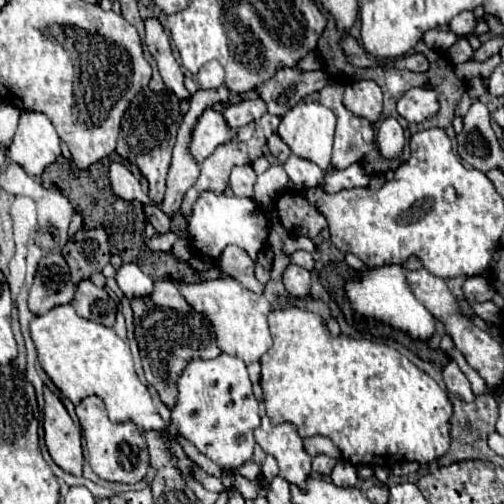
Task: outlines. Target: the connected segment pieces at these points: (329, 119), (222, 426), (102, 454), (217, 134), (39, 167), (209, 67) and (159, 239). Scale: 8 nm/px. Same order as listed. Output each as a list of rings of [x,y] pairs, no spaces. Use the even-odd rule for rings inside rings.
[[[299,103],[283,115],[277,133],[287,143],[293,155],[317,163],[323,171],[331,167],[331,149],[333,149],[333,133],[335,133],[335,115],[331,109],[323,107],[321,103]]]
[[[219,355],[217,359],[191,359],[177,379],[177,399],[171,407],[171,423],[213,463],[239,469],[253,457],[253,429],[259,425],[259,409],[251,391],[247,367],[241,359]]]
[[[97,395],[85,397],[75,411],[87,443],[89,465],[101,479],[117,481],[117,483],[137,483],[147,475],[149,453],[147,453],[145,437],[133,423],[111,423],[105,405]]]
[[[205,109],[203,115],[199,117],[199,123],[193,129],[191,155],[197,159],[197,163],[201,163],[219,145],[229,143],[229,139],[233,139],[233,135],[235,135],[235,131],[225,123],[223,113]]]
[[[21,111],[17,131],[9,147],[9,157],[35,177],[61,155],[59,143],[55,127],[43,113]]]
[[[217,61],[205,63],[205,65],[199,69],[199,73],[197,73],[197,81],[199,81],[199,87],[201,87],[201,89],[221,87],[223,81],[225,81],[225,71],[223,71],[221,63],[217,63]]]
[[[167,231],[167,233],[163,233],[163,235],[157,233],[157,235],[149,241],[149,247],[151,247],[153,251],[171,251],[171,247],[173,247],[173,243],[175,243],[177,239],[181,239],[181,235],[175,233],[175,231]]]

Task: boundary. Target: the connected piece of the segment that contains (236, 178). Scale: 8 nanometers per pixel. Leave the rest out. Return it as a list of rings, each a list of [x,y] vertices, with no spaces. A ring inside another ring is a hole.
[[[251,165],[235,167],[235,169],[231,171],[229,187],[231,187],[231,191],[233,191],[237,197],[253,199],[253,185],[255,185],[255,181],[257,181],[257,175],[255,175],[255,171],[251,169]]]

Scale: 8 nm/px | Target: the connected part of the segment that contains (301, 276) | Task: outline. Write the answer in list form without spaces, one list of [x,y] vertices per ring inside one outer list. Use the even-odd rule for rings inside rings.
[[[289,263],[287,269],[283,271],[283,283],[287,287],[287,291],[299,299],[299,297],[307,297],[309,295],[309,283],[311,283],[311,275],[307,269]]]

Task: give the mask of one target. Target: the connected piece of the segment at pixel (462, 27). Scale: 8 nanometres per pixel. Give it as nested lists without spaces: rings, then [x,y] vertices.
[[[463,11],[461,15],[455,15],[449,21],[449,31],[455,33],[457,37],[467,37],[473,33],[473,27],[476,26],[477,19],[473,15],[473,11]]]

